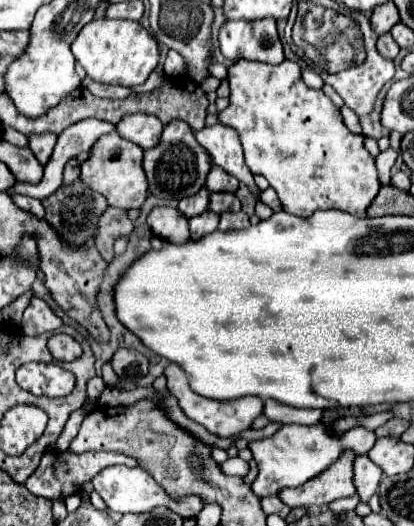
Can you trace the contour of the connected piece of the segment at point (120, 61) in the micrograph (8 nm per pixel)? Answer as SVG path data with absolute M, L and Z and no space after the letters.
M112 19L90 21L72 43L72 53L76 61L86 69L90 79L122 87L142 85L148 79L148 75L156 69L160 59L156 39L138 21L112 21Z

